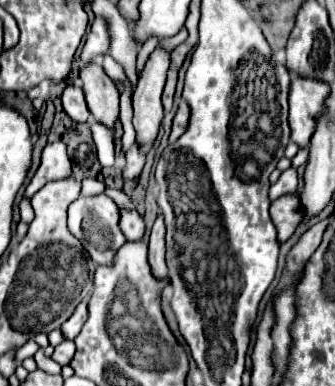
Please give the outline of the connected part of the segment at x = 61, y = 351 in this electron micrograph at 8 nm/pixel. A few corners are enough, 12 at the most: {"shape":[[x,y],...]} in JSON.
{"shape":[[65,340],[55,346],[51,358],[65,366],[75,354],[75,342]]}

